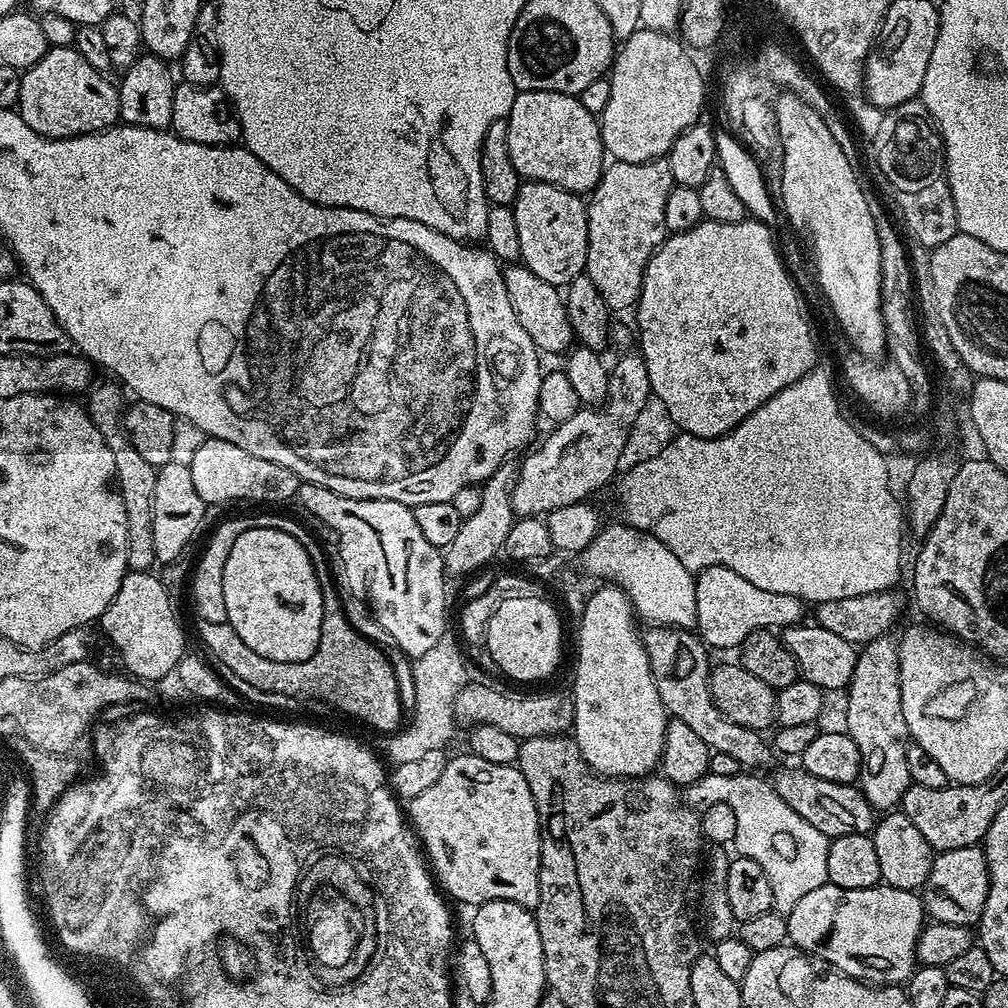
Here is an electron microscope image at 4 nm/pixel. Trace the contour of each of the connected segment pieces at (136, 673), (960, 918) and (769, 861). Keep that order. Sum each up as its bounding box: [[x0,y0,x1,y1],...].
[[99,571,186,682],[922,844,988,928],[687,774,829,914]]

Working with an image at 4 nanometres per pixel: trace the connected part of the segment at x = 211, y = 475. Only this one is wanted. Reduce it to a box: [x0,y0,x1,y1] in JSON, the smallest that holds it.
[188,439,302,505]

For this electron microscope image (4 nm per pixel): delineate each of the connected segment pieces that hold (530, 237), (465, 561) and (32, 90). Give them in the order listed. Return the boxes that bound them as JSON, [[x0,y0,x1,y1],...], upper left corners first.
[[511,180,588,286],[443,462,517,577],[18,47,120,140]]

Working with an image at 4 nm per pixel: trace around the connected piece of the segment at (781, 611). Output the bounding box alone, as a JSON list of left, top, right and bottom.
[693,564,805,650]

